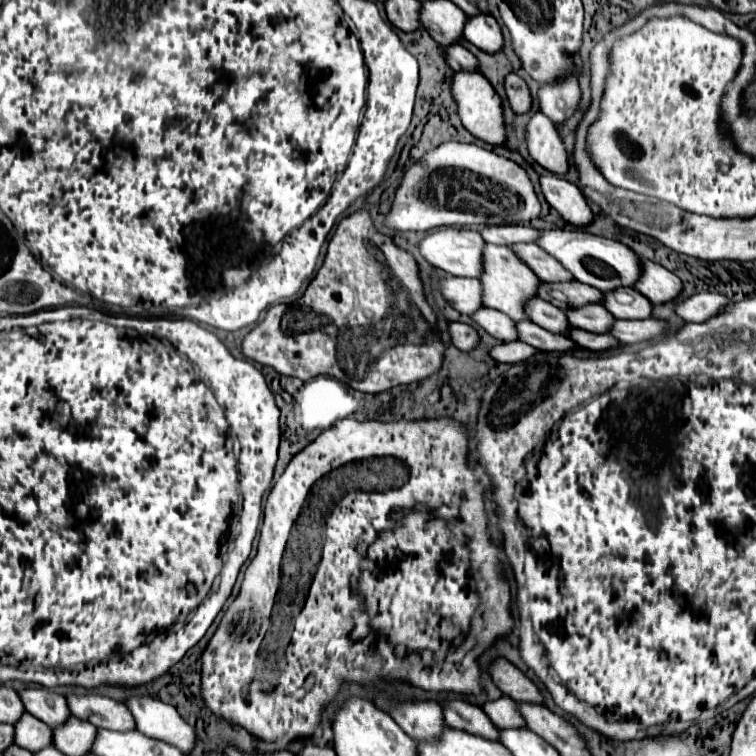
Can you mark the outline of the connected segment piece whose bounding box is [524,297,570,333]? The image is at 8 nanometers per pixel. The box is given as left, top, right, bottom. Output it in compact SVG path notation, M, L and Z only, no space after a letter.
M532 297L532 301L528 301L528 305L524 305L524 311L528 315L528 319L552 333L560 333L560 329L570 329L570 323L564 317L564 311L540 301L538 297Z

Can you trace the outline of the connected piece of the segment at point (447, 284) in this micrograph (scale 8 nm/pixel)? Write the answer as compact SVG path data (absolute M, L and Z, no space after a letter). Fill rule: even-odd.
M444 277L438 281L438 291L458 313L470 315L482 307L480 281L468 277Z

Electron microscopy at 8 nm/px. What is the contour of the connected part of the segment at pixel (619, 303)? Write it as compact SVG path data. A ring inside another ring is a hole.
M618 287L602 293L600 301L614 317L620 319L648 319L652 311L652 303L636 293L632 287Z

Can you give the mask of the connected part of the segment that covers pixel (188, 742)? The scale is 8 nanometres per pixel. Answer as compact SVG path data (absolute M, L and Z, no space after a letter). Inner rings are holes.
M126 695L124 705L130 709L136 721L136 729L144 731L148 737L158 737L176 745L182 753L190 753L196 741L192 727L176 713L176 709L150 695Z

